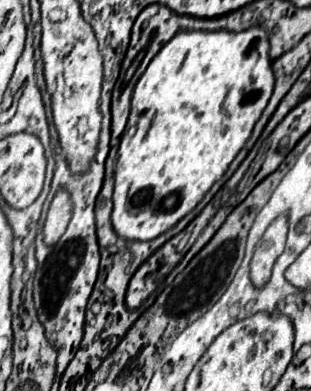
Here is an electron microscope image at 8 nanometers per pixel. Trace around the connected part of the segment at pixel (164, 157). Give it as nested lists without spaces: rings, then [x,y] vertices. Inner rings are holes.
[[[252,27],[240,33],[178,31],[150,61],[148,69],[136,83],[132,95],[132,107],[136,109],[130,111],[116,161],[112,227],[122,239],[150,241],[166,233],[188,215],[226,173],[232,159],[246,145],[272,95],[274,73],[268,47],[268,35],[262,27]]]

